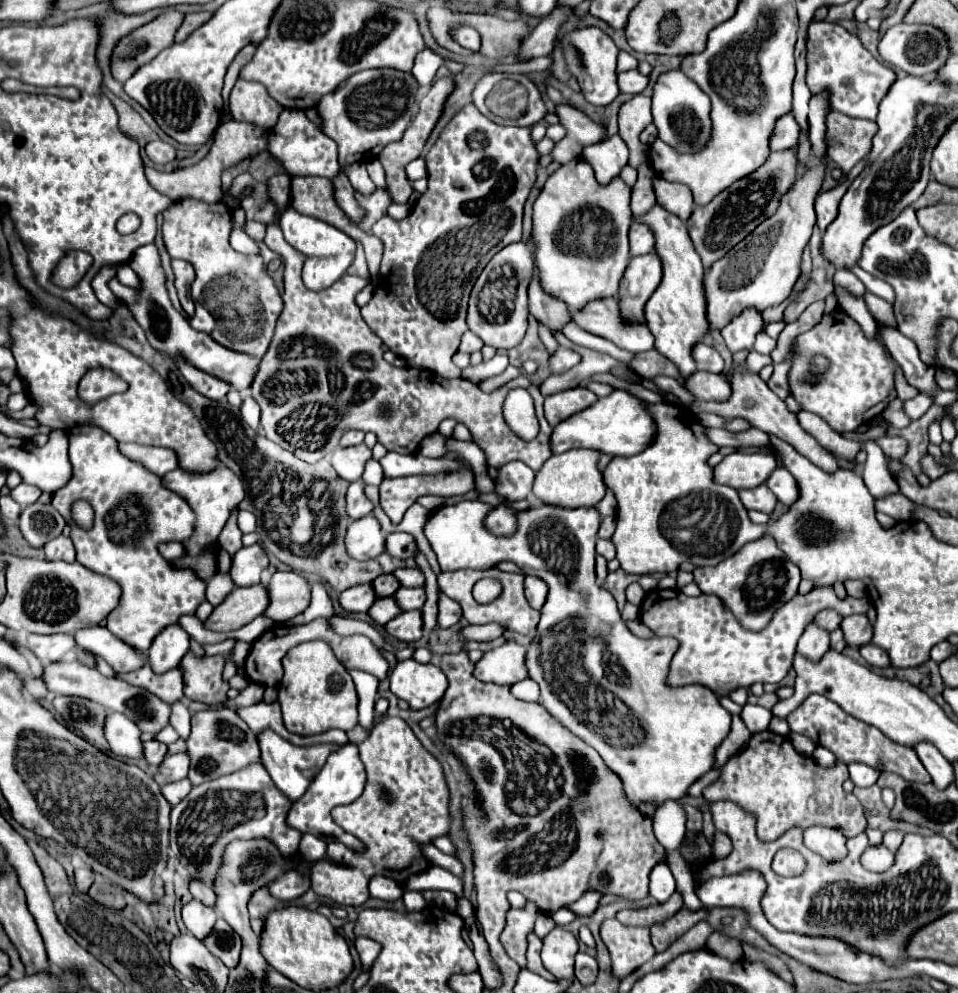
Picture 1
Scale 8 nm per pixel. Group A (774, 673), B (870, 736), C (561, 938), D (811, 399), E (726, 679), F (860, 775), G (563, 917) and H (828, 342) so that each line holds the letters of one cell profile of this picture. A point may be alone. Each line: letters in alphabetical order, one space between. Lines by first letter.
A E
B
C
D H
F
G

